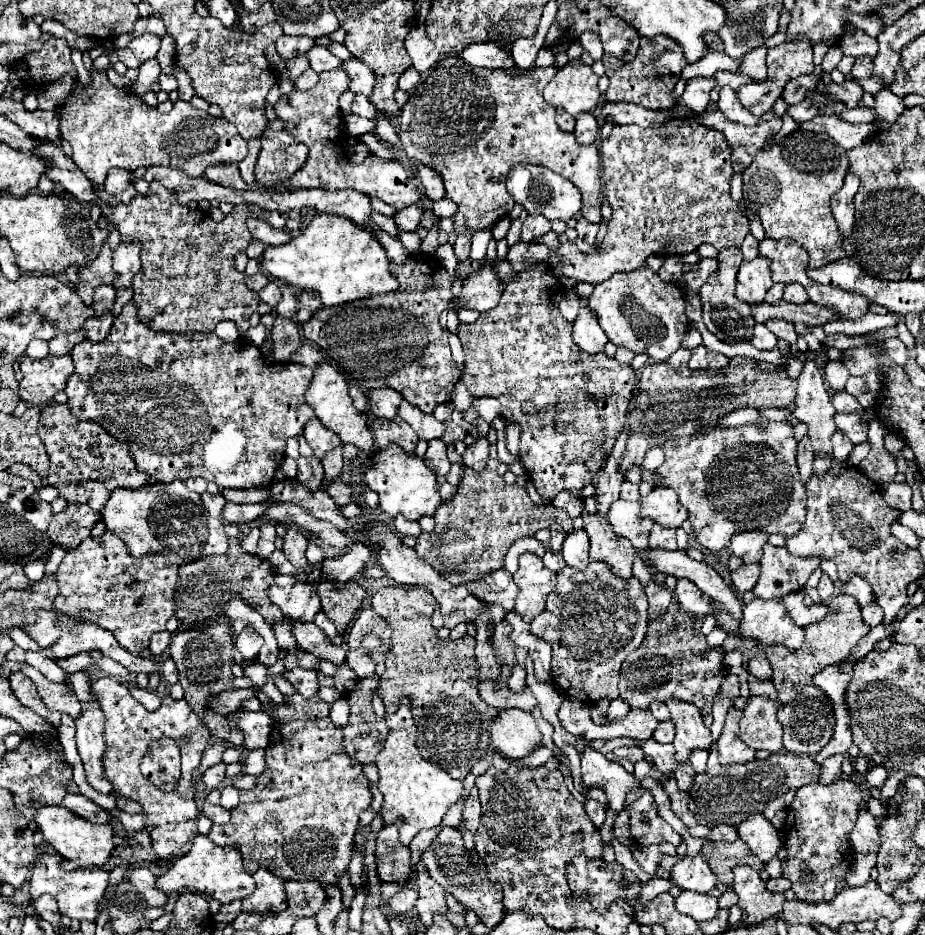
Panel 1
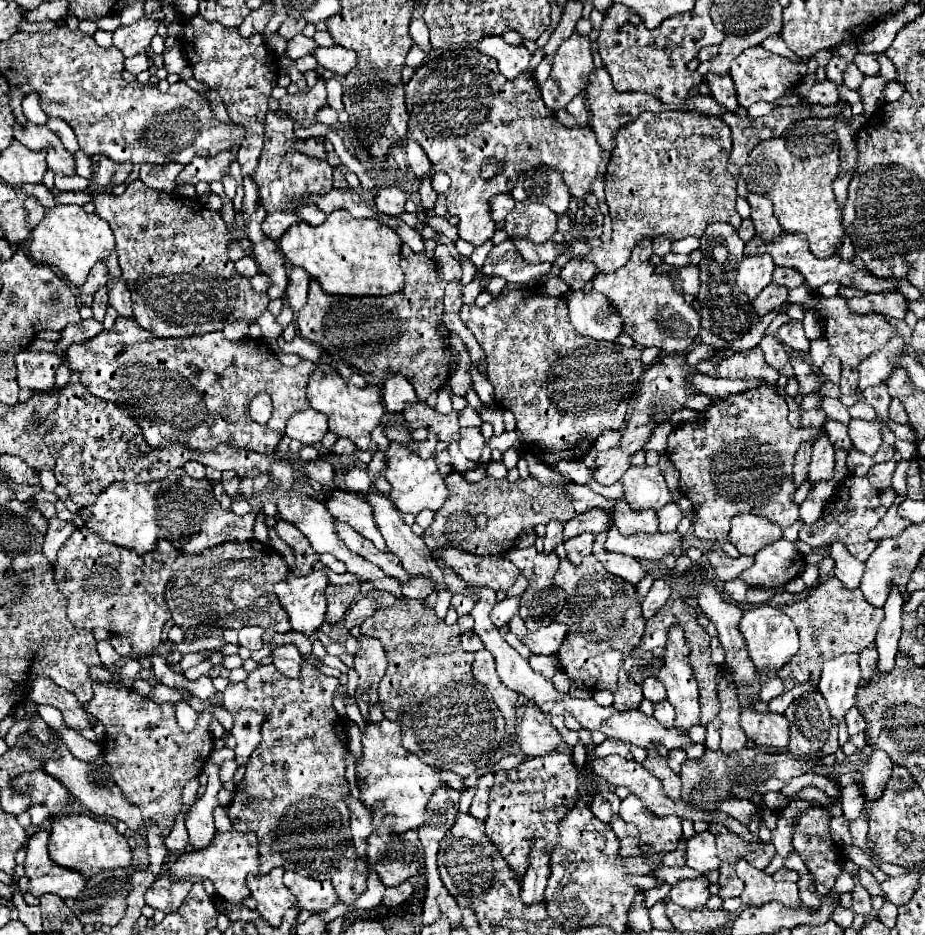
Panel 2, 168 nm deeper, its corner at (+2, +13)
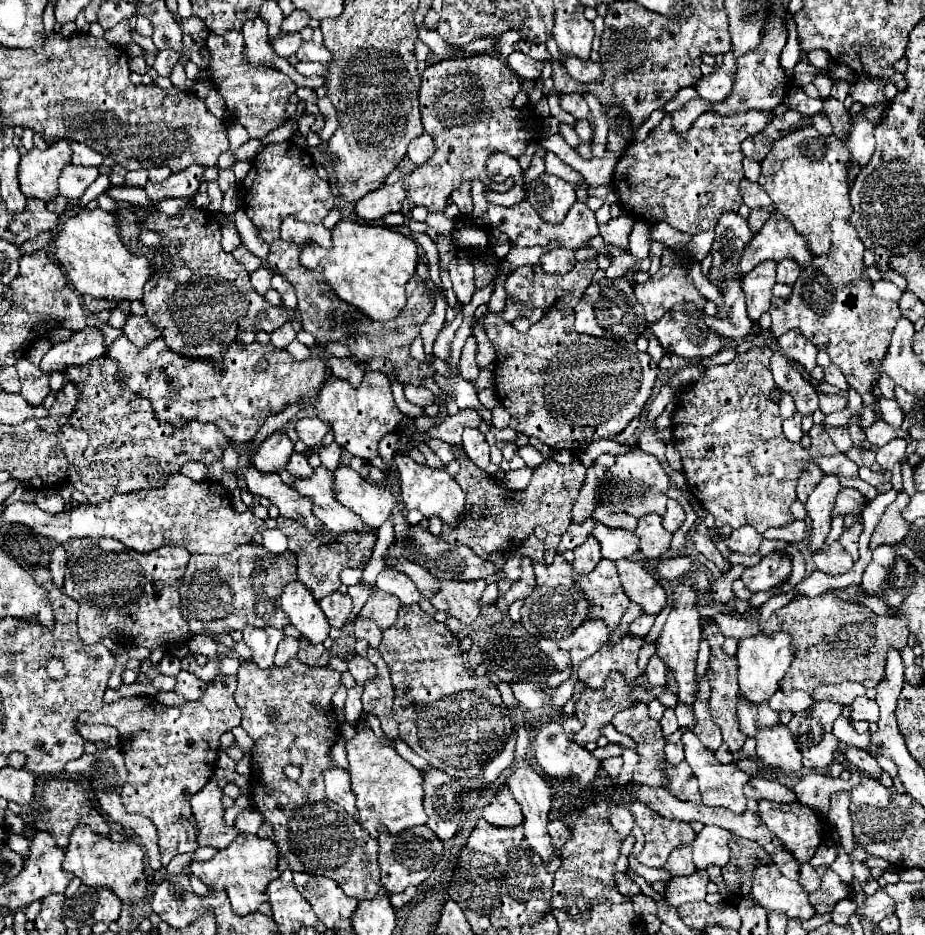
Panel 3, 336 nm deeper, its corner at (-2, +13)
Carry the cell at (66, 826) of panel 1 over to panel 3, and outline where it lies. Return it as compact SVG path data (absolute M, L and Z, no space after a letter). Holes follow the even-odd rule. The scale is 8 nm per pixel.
M88 825L74 827L74 831L70 835L70 843L64 849L62 869L68 871L68 873L74 873L78 879L82 879L84 885L112 889L124 901L138 903L144 897L144 891L146 891L142 847L132 843L132 841L116 843L110 837L94 833Z

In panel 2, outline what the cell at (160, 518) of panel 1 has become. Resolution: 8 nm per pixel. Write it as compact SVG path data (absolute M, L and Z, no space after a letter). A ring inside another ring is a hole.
M182 475L180 479L164 479L164 481L154 481L154 483L114 483L92 505L84 505L78 515L86 523L86 529L90 533L100 535L106 543L134 549L138 555L144 555L146 551L152 551L158 539L168 539L178 551L182 553L200 553L204 549L222 545L226 541L250 541L254 539L254 523L256 513L246 513L246 515L234 515L222 509L222 505L216 501L212 493L212 485L208 479L190 479L188 475Z

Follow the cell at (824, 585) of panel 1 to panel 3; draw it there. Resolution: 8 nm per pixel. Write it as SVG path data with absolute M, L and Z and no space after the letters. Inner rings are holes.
M834 541L828 551L822 551L822 553L816 553L814 555L814 563L820 571L824 573L830 573L830 575L838 575L838 573L846 573L852 569L854 561L852 557L842 549L842 545L838 541Z

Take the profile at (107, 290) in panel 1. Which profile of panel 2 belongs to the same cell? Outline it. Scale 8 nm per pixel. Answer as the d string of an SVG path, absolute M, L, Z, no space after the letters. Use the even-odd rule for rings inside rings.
M102 287L102 289L96 293L96 297L94 297L91 305L93 317L97 321L103 321L108 304L108 289L106 289L106 287Z

